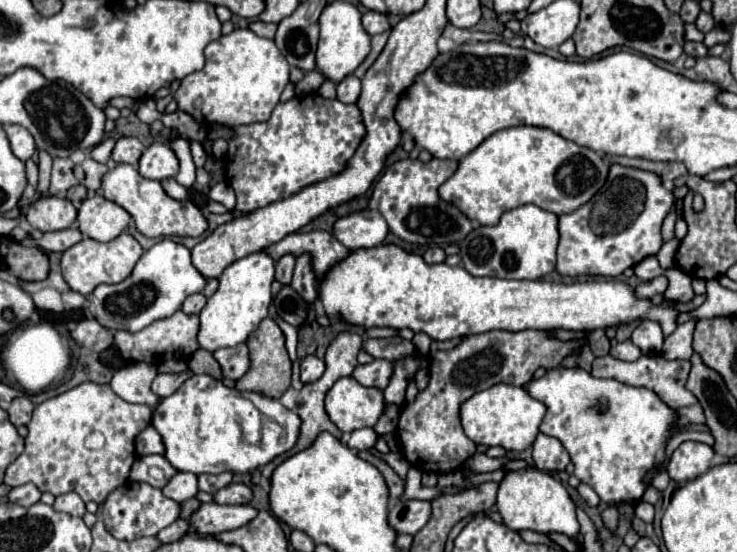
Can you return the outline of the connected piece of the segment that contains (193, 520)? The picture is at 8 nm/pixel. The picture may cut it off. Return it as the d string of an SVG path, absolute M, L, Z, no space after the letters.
M215 501L201 503L201 507L189 517L189 525L197 533L219 535L229 529L237 529L255 519L257 509L249 505L219 505Z

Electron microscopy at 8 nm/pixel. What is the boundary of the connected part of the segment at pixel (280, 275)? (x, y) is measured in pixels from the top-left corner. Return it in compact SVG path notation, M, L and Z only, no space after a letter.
M283 255L277 265L275 265L275 279L285 283L291 283L293 277L293 269L295 269L295 257L293 255Z

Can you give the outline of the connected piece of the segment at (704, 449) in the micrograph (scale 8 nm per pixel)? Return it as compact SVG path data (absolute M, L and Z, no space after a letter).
M685 441L675 449L667 465L667 473L677 483L691 481L703 475L707 469L711 469L713 457L715 457L715 451L711 445L697 443L697 441Z

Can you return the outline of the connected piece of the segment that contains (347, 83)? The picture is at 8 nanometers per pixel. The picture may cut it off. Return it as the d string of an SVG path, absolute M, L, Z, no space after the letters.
M355 75L345 77L339 85L337 85L337 99L341 103L357 103L361 95L361 81Z

